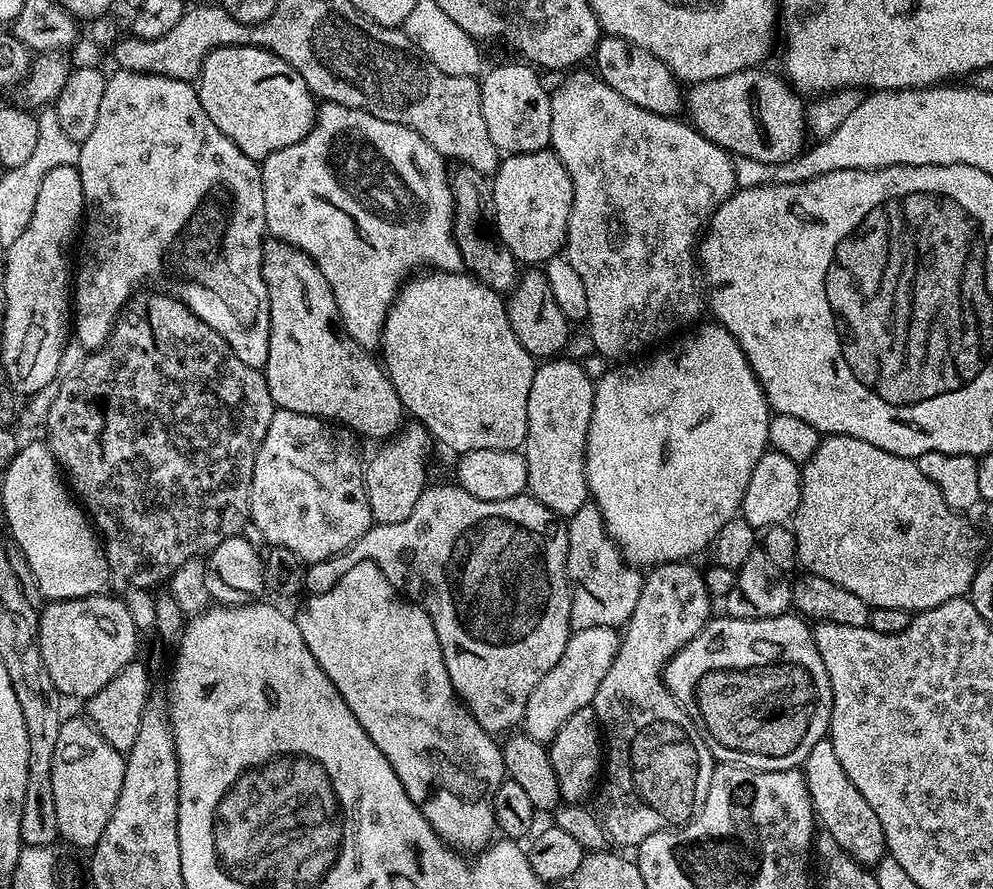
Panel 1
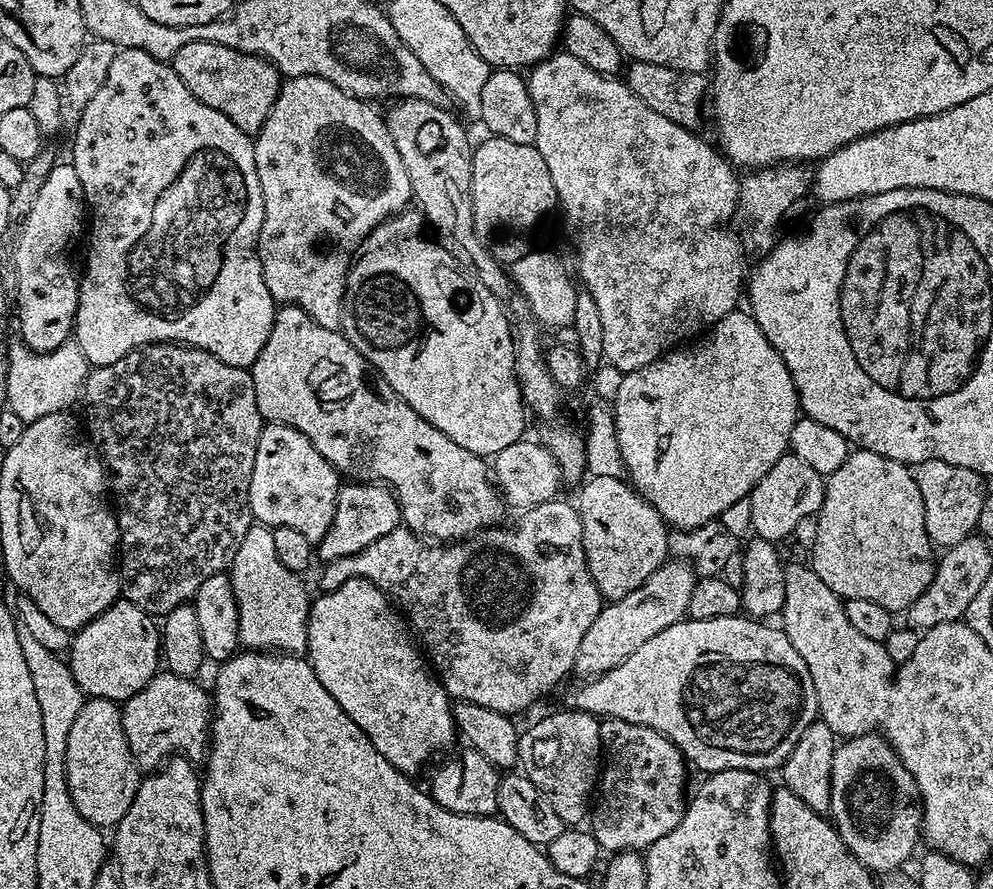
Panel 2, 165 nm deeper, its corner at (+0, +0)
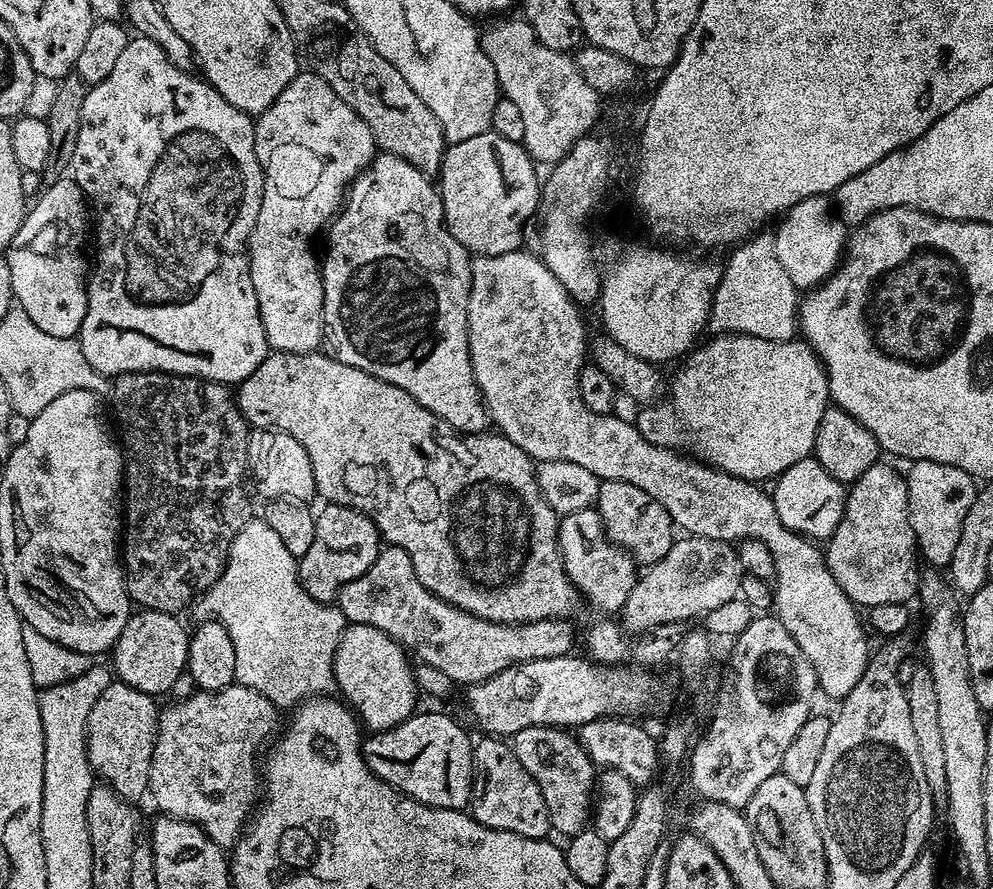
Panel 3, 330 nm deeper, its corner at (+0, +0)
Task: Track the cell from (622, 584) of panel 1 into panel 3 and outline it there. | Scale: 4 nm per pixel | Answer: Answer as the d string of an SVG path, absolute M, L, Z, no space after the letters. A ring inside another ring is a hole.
M605 480L598 490L594 507L600 513L608 539L619 548L625 548L637 565L651 566L666 558L666 550L670 550L674 539L674 525L670 514L666 514L646 490L630 486L630 482Z

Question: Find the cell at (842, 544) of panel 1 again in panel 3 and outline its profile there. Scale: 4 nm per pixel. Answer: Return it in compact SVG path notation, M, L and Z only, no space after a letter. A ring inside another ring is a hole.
M878 462L870 466L870 470L866 470L866 474L859 476L847 489L842 522L838 522L834 534L827 540L823 549L824 560L828 563L830 574L834 574L834 582L842 586L842 590L853 604L865 609L883 604L908 604L911 596L917 595L922 575L922 568L916 565L916 535L908 517L907 479L901 473L899 476L890 465L884 463Z

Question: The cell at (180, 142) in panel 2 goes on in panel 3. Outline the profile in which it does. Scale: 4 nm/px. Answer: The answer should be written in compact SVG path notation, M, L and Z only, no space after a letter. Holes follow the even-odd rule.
M137 35L135 38L129 39L126 50L122 50L122 54L118 58L118 62L114 65L114 70L110 70L107 78L102 78L102 82L91 85L85 94L85 101L82 105L81 126L78 131L78 142L75 143L73 158L70 163L70 176L75 180L78 187L84 191L85 201L90 205L91 211L94 213L94 236L96 232L96 264L91 265L90 275L88 277L88 301L86 302L86 318L80 327L79 341L82 354L86 354L86 362L90 362L90 366L94 366L94 370L98 370L103 376L115 378L126 374L127 372L169 372L170 374L178 374L179 376L197 376L203 380L213 380L219 384L227 384L229 386L239 386L243 380L250 378L250 374L254 374L254 370L258 370L258 366L262 366L262 362L270 354L268 339L266 338L266 330L262 326L262 318L258 310L258 294L254 294L254 282L250 278L250 270L248 269L248 239L252 237L254 230L254 222L258 218L258 210L262 202L262 194L264 193L264 175L260 169L260 163L256 157L254 150L254 134L256 126L253 117L247 112L238 110L234 106L230 106L230 102L226 102L226 98L222 98L222 94L218 94L218 90L212 87L207 80L199 75L191 76L191 71L174 66L174 62L170 62L170 58L166 58L166 54L162 54L162 46L155 44L150 38Z

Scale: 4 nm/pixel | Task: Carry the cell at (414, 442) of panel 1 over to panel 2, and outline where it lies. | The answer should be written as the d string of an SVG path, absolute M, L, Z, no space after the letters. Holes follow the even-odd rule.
M380 482L345 483L336 499L334 522L327 534L318 541L319 559L321 556L321 561L327 562L366 550L370 542L378 542L382 534L390 534L401 524L400 504L391 488Z

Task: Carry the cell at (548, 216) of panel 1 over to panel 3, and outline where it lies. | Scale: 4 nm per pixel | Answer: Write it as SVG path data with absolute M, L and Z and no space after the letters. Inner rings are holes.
M491 130L445 147L438 173L444 224L469 253L497 256L523 245L524 223L537 215L542 204L542 176L535 167L521 141Z

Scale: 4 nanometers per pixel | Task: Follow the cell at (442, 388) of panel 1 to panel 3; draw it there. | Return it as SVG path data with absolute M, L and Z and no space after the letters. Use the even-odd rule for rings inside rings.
M380 152L369 162L368 167L352 181L346 199L334 219L327 225L328 249L322 252L320 277L324 291L324 340L329 344L330 355L346 366L354 366L358 370L366 370L366 374L382 378L410 394L414 402L426 406L438 418L442 418L449 426L461 434L480 434L489 427L488 408L484 405L484 396L472 373L472 359L468 349L468 291L472 281L472 261L468 249L462 246L450 234L444 224L444 207L435 183L430 181L429 173L418 170L410 162L398 158L389 152Z

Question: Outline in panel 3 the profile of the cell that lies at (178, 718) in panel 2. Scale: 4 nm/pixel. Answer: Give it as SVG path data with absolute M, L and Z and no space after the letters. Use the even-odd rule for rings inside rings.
M238 683L217 692L197 690L190 698L169 705L168 709L165 707L161 711L156 727L148 783L150 797L160 807L159 811L163 815L194 822L215 844L225 850L231 849L257 807L258 797L262 792L262 749L273 739L281 723L281 713L270 702L270 698L266 698L258 690L250 690L250 686Z

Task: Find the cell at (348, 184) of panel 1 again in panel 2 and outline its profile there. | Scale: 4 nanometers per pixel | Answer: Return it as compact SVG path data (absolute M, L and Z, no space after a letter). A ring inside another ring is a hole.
M293 76L281 83L280 93L270 110L268 121L254 136L252 145L254 166L258 170L258 182L262 186L262 202L264 203L264 221L260 231L258 251L262 262L262 274L266 278L266 288L270 290L272 299L277 305L299 304L306 310L306 314L310 314L310 318L314 318L323 328L340 328L340 318L344 307L344 288L348 284L348 269L353 263L354 253L371 237L379 224L405 211L413 199L410 174L406 174L406 162L402 162L402 154L398 154L396 143L388 129L388 121L372 108L375 107L369 101L352 96L346 90L334 86L334 82L326 82L326 78Z

